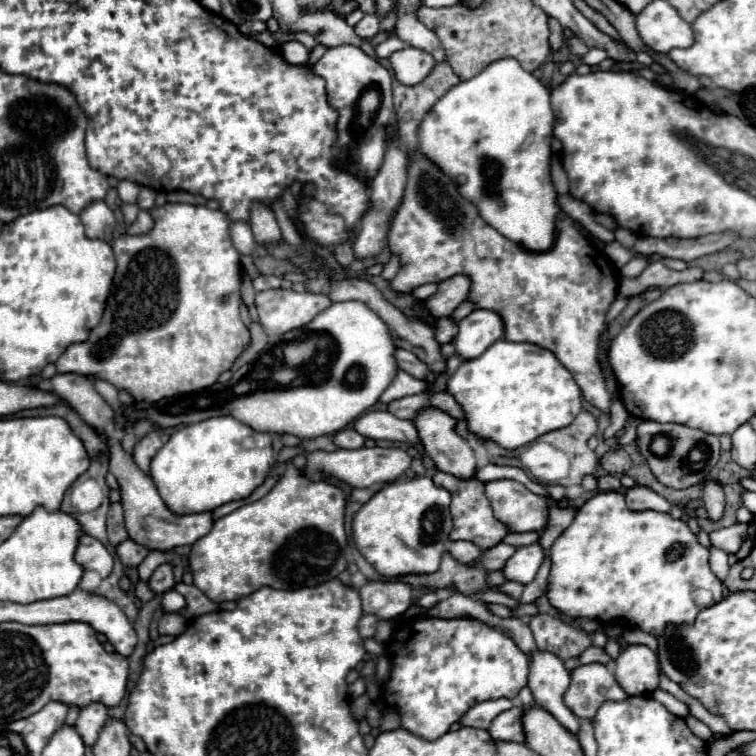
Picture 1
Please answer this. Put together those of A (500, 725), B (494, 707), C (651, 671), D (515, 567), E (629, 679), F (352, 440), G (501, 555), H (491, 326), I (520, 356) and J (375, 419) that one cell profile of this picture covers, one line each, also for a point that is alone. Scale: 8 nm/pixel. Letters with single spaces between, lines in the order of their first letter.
A
B
C E
D
F
G
H
I
J

